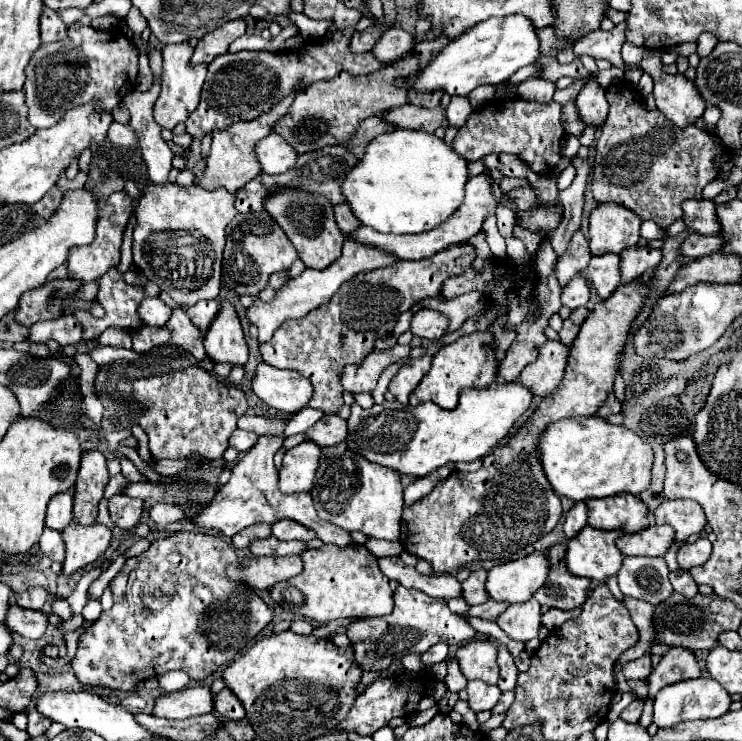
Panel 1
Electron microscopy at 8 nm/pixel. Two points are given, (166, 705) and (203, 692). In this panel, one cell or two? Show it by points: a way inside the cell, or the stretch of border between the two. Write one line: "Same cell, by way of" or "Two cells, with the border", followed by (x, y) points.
Same cell, by way of (184, 698)

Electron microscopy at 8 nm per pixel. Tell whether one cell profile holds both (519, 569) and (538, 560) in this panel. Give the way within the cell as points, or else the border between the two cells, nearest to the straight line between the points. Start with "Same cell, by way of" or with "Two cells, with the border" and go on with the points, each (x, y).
Same cell, by way of (530, 571)

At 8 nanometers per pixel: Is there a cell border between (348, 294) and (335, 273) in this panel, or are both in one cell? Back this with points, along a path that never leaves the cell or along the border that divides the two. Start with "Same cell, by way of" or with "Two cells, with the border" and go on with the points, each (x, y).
Two cells, with the border (312, 311), (327, 304), (332, 299), (332, 296), (335, 296), (336, 292), (342, 287), (342, 284), (352, 280), (354, 276), (379, 268)

